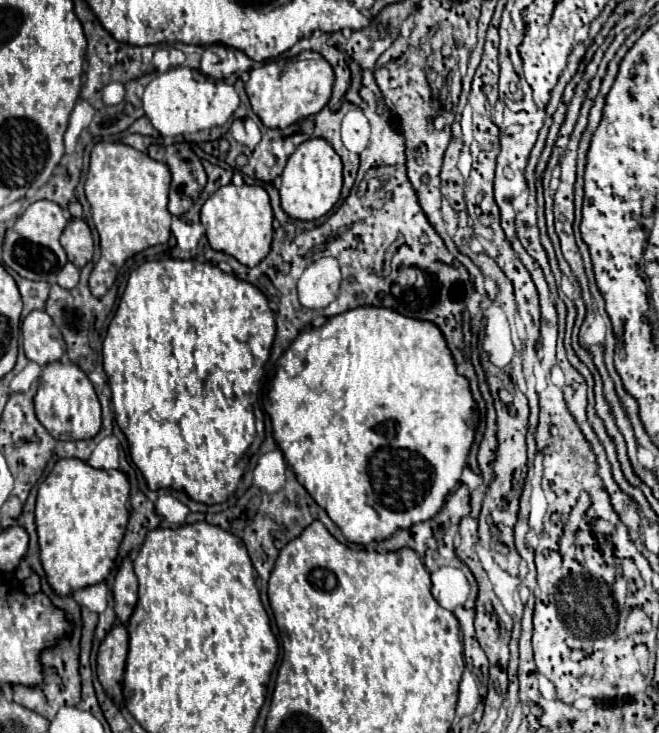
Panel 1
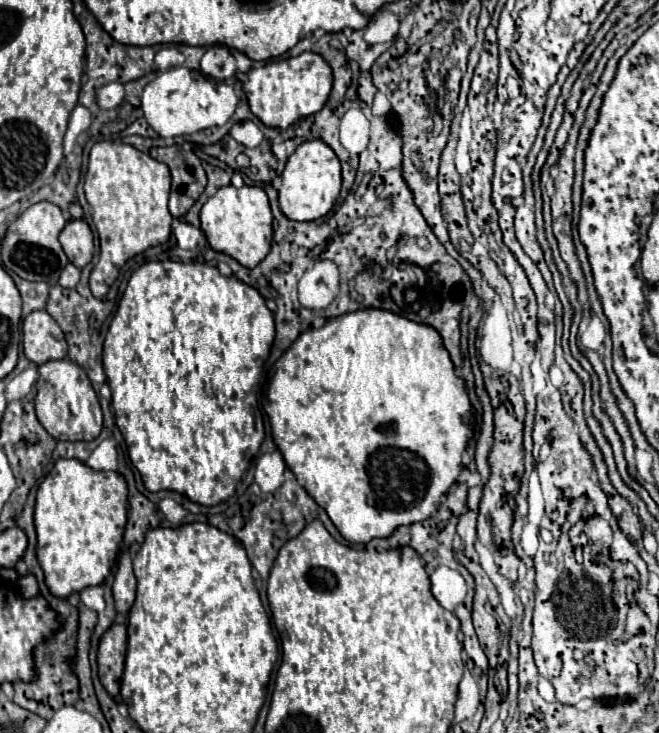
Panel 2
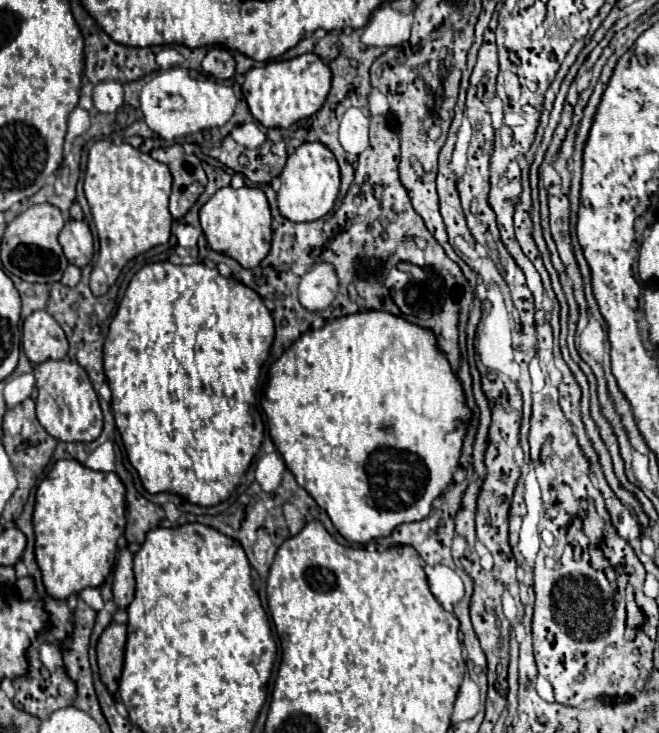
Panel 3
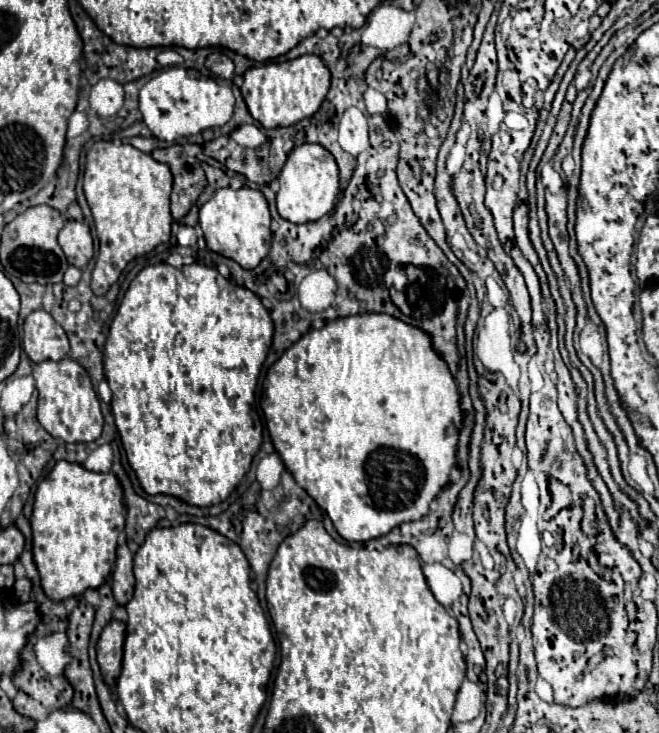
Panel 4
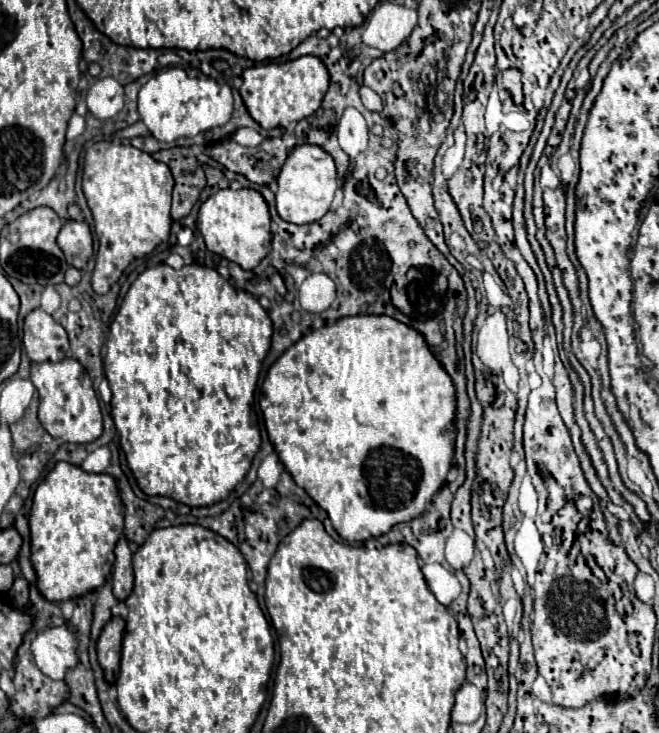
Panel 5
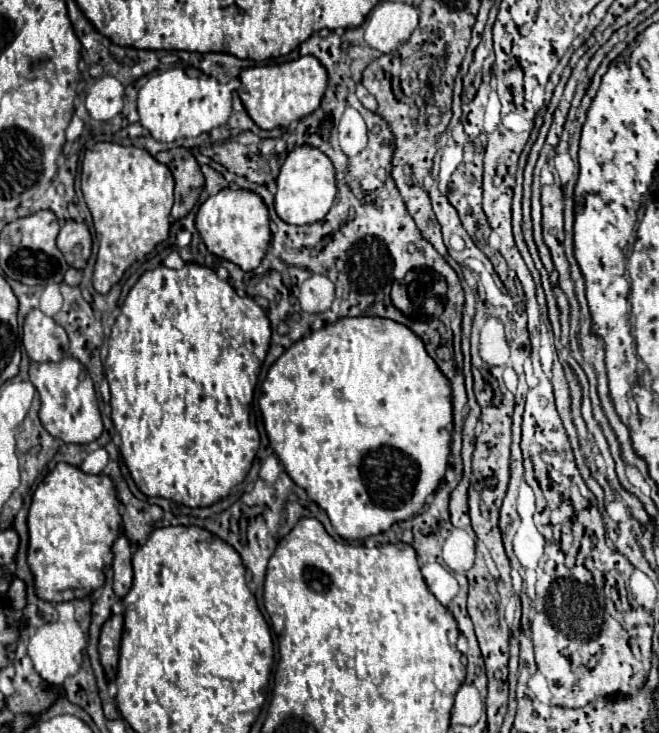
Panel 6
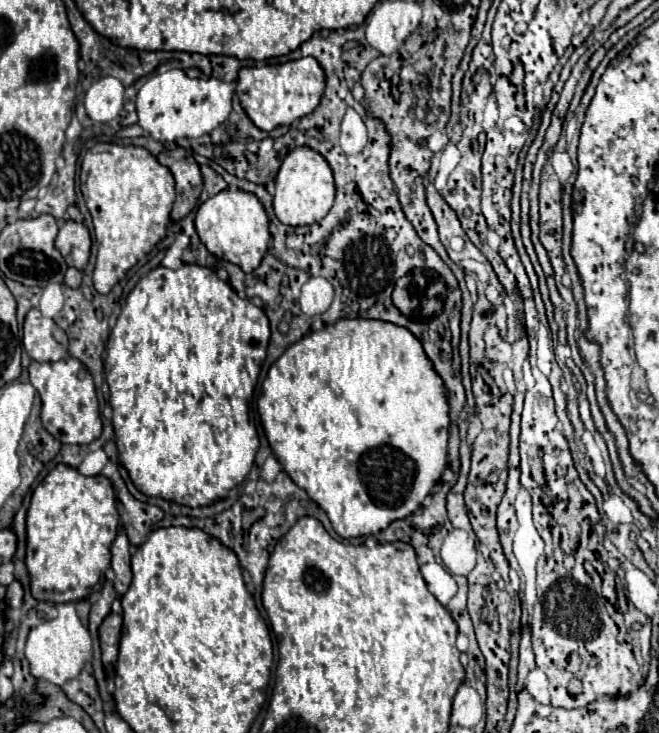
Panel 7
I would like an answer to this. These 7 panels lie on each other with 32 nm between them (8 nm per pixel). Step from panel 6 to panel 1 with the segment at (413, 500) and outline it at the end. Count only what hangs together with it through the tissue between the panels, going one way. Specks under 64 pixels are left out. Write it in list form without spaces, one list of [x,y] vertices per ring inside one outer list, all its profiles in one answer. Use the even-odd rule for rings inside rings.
[[[374,306],[356,308],[352,312],[328,318],[326,324],[320,328],[304,330],[280,356],[276,364],[276,376],[264,410],[270,416],[274,440],[282,450],[288,466],[296,474],[298,482],[308,490],[308,494],[316,500],[316,504],[328,512],[330,520],[342,530],[344,538],[354,544],[370,544],[372,540],[386,540],[398,528],[410,528],[416,522],[430,520],[444,506],[444,498],[450,494],[450,490],[460,482],[460,474],[466,466],[466,454],[474,440],[472,426],[474,400],[470,394],[470,386],[468,380],[456,372],[456,364],[452,360],[452,354],[448,352],[448,346],[444,344],[442,332],[434,324],[406,318],[390,308],[374,308]]]

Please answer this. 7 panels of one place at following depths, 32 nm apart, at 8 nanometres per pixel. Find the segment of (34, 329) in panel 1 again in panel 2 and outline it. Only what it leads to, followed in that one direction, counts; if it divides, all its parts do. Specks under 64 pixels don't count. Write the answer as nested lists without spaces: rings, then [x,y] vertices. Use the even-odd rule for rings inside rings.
[[[46,310],[32,312],[24,318],[22,346],[26,358],[34,364],[44,364],[48,360],[62,360],[68,350],[64,332]]]

